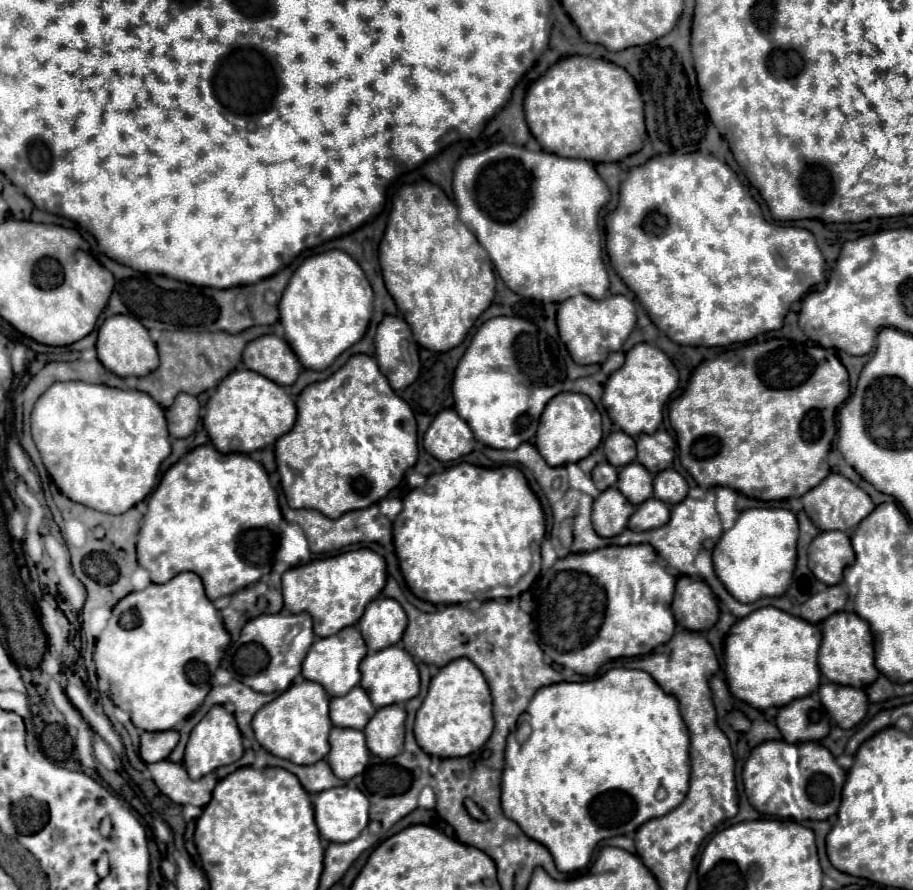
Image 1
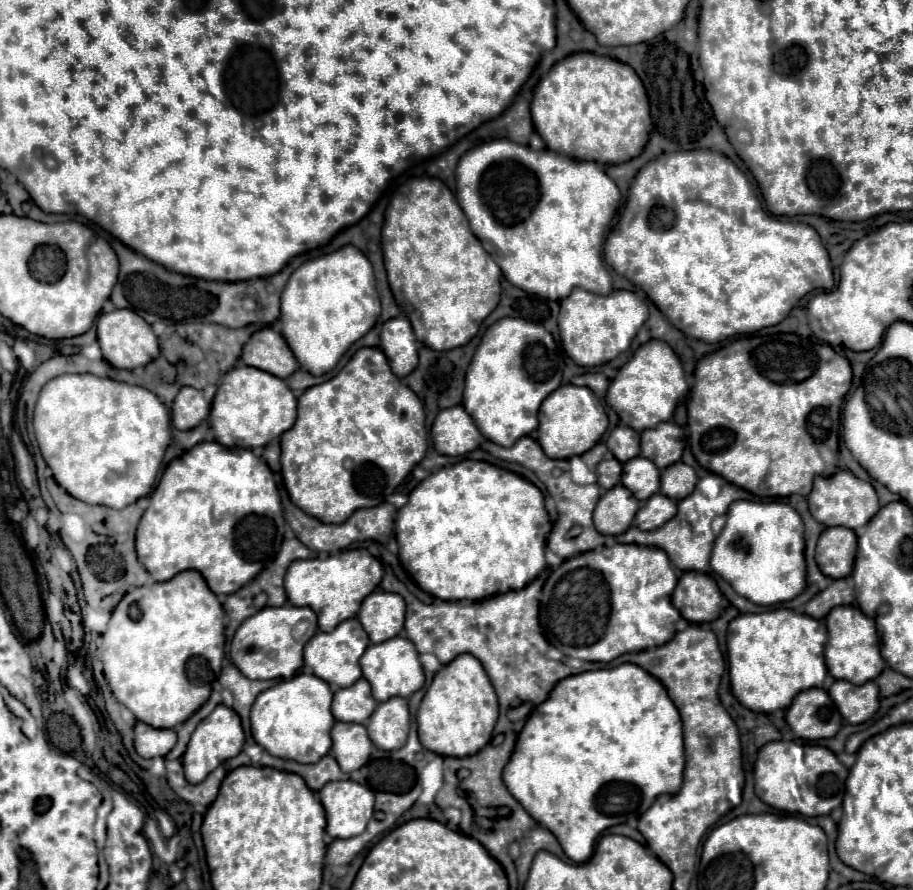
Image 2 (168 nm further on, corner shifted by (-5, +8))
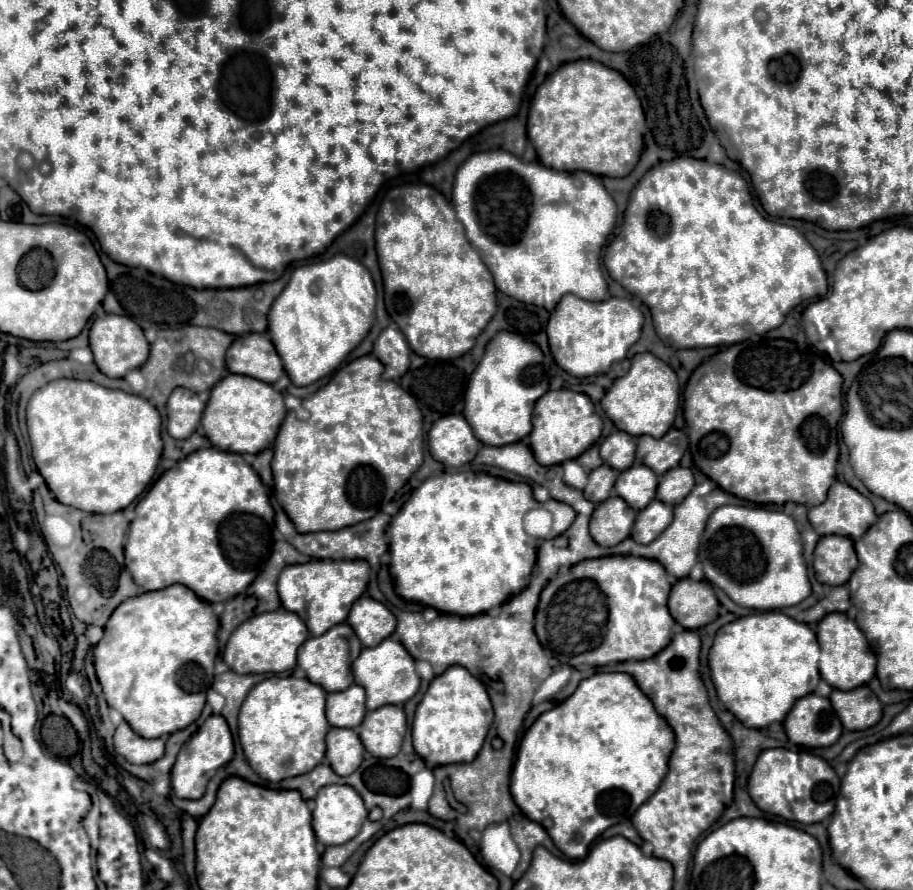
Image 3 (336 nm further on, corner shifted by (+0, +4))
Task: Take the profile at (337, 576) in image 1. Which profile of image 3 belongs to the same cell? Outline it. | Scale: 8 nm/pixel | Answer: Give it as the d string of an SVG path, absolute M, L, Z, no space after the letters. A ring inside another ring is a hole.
M313 560L287 566L279 576L277 590L283 608L301 616L313 636L321 636L331 626L345 622L353 600L367 590L367 584L369 564L365 560Z

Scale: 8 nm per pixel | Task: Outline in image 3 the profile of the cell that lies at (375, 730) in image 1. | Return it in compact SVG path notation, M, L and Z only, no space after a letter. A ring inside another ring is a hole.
M385 706L367 712L357 732L369 754L377 758L395 756L401 750L401 742L407 732L403 706Z

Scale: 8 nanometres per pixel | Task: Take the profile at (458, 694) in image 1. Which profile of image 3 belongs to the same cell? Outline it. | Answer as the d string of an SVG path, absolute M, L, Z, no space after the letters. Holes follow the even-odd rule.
M453 666L429 684L423 700L415 710L411 728L413 748L425 762L435 766L473 762L485 742L491 722L493 706L485 686L475 676L465 672L465 668Z

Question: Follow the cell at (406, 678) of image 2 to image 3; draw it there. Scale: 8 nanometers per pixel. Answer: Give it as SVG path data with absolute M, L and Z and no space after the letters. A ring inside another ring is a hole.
M385 638L375 648L363 648L353 662L353 678L367 694L367 710L375 710L385 704L405 704L415 696L421 684L415 672L415 660L409 656L405 646L393 638Z

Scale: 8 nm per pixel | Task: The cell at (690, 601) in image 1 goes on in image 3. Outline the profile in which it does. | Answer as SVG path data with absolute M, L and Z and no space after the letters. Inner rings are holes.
M685 578L673 584L669 594L669 612L683 628L697 630L717 618L719 600L709 582Z

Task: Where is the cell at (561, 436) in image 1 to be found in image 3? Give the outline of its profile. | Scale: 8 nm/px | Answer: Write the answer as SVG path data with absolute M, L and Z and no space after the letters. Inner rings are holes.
M555 390L541 396L541 400L537 400L535 404L533 432L529 434L529 442L531 442L529 446L541 466L553 466L581 456L589 446L593 446L599 440L601 430L603 430L603 422L595 414L595 406L587 394L579 394L571 390Z

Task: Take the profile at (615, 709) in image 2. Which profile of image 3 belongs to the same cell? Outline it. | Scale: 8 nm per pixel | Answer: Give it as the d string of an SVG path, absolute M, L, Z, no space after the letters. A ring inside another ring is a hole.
M595 674L587 680L583 680L577 686L577 690L573 692L573 696L569 696L563 704L555 706L549 712L543 712L535 720L535 724L527 730L527 734L521 740L517 760L513 766L513 774L511 774L511 796L515 800L515 804L527 814L527 818L545 826L545 830L553 838L555 846L567 858L577 860L587 854L589 844L595 840L595 836L599 836L603 830L607 830L617 820L631 818L633 812L657 790L657 784L661 784L661 776L665 776L665 760L669 760L669 748L673 748L673 732L669 732L669 728L665 728L665 720L661 720L661 716L657 716L653 704L649 704L649 698L637 688L637 684L633 684L633 678L629 674Z

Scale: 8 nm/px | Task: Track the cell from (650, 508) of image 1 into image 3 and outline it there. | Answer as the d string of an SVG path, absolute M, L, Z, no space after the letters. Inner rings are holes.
M653 500L645 512L637 514L637 524L633 526L631 538L637 544L653 542L669 524L673 522L673 508L669 504L661 504L661 500Z

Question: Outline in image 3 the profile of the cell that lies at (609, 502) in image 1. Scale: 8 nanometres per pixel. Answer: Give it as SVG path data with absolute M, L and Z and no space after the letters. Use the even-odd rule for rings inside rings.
M611 496L605 504L599 504L591 518L591 536L599 546L615 546L623 542L633 528L635 512L619 496Z

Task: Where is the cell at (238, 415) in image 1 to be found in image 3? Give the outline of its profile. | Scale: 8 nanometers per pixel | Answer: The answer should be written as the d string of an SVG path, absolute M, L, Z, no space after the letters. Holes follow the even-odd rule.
M229 374L213 386L211 398L203 410L201 426L213 446L225 452L257 454L273 444L285 414L287 410L283 396L271 384L265 384L251 376Z

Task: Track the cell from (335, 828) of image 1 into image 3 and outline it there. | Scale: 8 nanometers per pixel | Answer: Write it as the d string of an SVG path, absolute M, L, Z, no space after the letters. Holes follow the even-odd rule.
M331 784L315 798L313 830L321 844L337 846L355 838L367 820L367 808L351 786Z

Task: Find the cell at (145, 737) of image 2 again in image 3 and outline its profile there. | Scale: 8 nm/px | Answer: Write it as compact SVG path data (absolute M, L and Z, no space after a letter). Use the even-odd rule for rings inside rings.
M127 722L119 724L119 728L115 730L113 744L115 744L115 752L131 764L153 764L165 752L165 740L163 738L145 740L141 736L137 736L129 728Z

